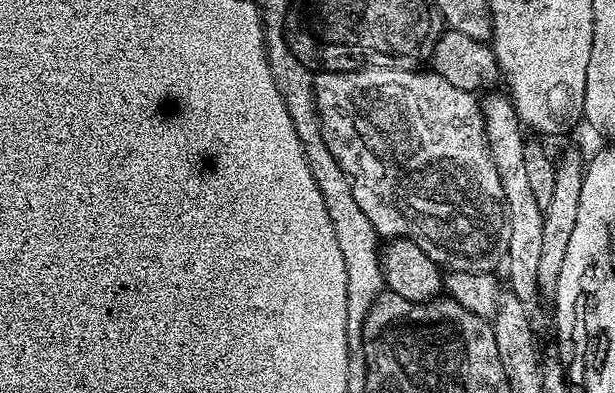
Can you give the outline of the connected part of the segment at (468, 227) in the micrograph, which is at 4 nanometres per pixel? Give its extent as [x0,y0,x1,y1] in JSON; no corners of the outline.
[314,68,510,274]

